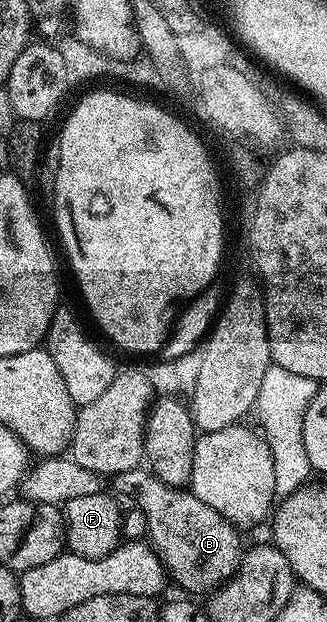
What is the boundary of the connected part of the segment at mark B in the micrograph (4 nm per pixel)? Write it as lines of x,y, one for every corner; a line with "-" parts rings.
146,468
115,474
112,482
115,491
134,490
139,508
146,513
148,541
166,567
173,585
175,582
194,594
205,595
237,570
244,553
244,545
238,539
239,531
189,489
164,484

